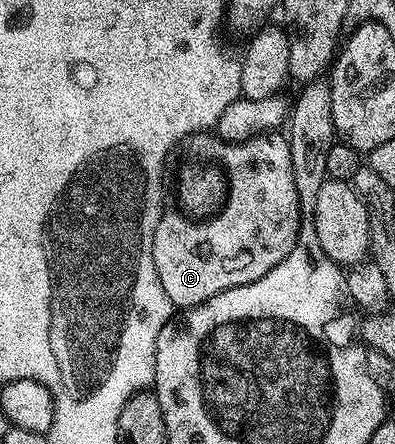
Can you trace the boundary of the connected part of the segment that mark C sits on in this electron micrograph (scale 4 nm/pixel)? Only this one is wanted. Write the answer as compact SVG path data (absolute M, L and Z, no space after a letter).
M259 133L244 143L225 144L223 175L205 175L207 179L223 177L223 187L219 181L219 203L223 201L223 205L199 205L201 197L197 199L197 195L191 195L191 201L185 203L187 207L183 205L183 209L179 209L179 215L163 215L159 219L157 233L153 237L153 265L157 265L161 289L165 289L172 308L190 309L209 301L209 297L217 297L217 293L257 281L289 257L301 230L299 187L295 184L295 175L297 168L291 160L291 144L279 133Z

